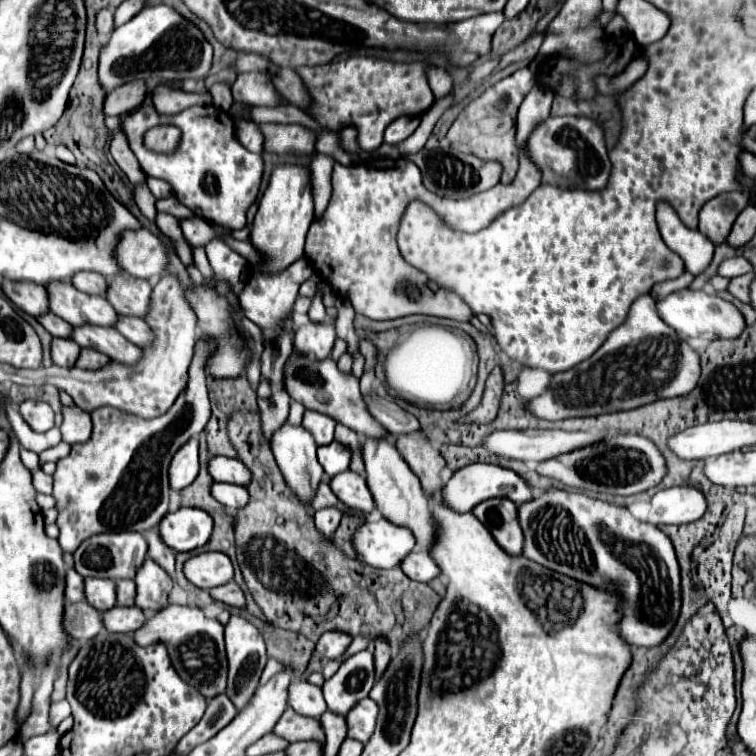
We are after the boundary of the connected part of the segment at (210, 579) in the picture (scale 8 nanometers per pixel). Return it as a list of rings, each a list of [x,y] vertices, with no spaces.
[[[202,552],[184,562],[184,576],[198,588],[210,590],[230,582],[234,576],[232,562],[222,552]]]

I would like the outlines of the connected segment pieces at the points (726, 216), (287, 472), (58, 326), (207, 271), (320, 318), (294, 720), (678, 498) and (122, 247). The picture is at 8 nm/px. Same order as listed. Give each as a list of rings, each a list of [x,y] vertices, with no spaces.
[[[728,192],[728,194],[720,194],[720,196],[712,198],[700,210],[698,230],[708,240],[712,240],[716,246],[724,244],[732,230],[736,216],[748,206],[748,202],[752,202],[752,200],[742,192]]]
[[[284,424],[272,438],[272,452],[274,452],[274,458],[276,458],[276,464],[284,476],[284,480],[288,482],[290,490],[296,494],[296,498],[308,508],[316,490],[318,490],[318,484],[324,476],[324,470],[322,466],[318,464],[316,460],[316,442],[312,438],[312,434],[308,430],[304,430],[302,426],[290,426],[290,424]]]
[[[42,314],[42,318],[36,318],[52,336],[60,336],[60,338],[70,338],[72,326],[68,322],[64,322],[62,318],[58,318],[56,314]]]
[[[204,246],[194,248],[192,254],[194,254],[194,264],[196,264],[196,268],[202,272],[204,278],[210,278],[210,276],[212,276],[212,268],[210,268],[210,264],[208,264],[208,258],[206,258],[206,252],[204,252]]]
[[[316,294],[316,298],[312,300],[308,318],[312,322],[326,322],[326,312],[324,312],[324,304],[322,304],[322,294]]]
[[[284,710],[284,714],[280,716],[278,724],[274,726],[274,732],[282,738],[286,738],[288,742],[300,742],[300,740],[314,740],[314,742],[324,742],[324,734],[322,734],[322,726],[316,718],[306,718],[302,714],[294,714],[294,710]]]
[[[680,486],[660,490],[652,498],[652,510],[648,514],[650,524],[688,524],[704,516],[708,502],[702,490],[694,486]]]
[[[146,228],[126,230],[126,234],[118,238],[114,254],[118,254],[118,266],[122,266],[122,272],[146,280],[154,274],[162,274],[168,264],[162,242]]]

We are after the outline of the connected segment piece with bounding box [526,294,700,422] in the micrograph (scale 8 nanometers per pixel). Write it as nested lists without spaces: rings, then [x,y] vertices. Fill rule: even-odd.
[[[644,294],[632,304],[622,326],[610,332],[608,340],[594,356],[572,370],[554,374],[548,390],[528,400],[526,410],[532,416],[550,422],[634,410],[662,398],[690,394],[694,386],[698,386],[698,374],[700,358],[696,350],[658,318],[654,298]]]

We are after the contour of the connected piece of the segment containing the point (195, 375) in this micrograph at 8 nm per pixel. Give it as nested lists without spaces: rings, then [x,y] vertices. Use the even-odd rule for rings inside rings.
[[[196,344],[188,388],[164,416],[142,420],[116,408],[98,408],[92,412],[92,438],[82,444],[72,444],[70,454],[58,460],[54,472],[52,496],[58,510],[58,542],[64,552],[72,554],[82,540],[94,534],[122,530],[144,532],[154,528],[168,512],[168,464],[182,444],[204,430],[210,418],[206,390],[206,358],[210,352],[210,344]]]

